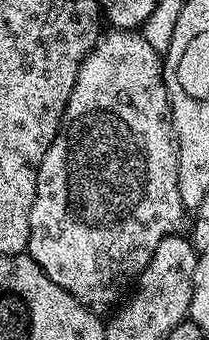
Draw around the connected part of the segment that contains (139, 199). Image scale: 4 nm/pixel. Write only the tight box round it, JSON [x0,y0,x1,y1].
[26,28,185,314]

